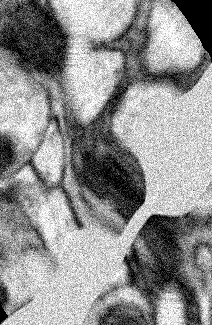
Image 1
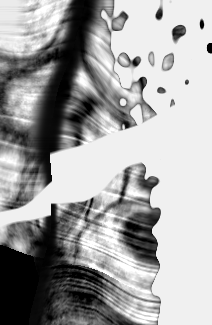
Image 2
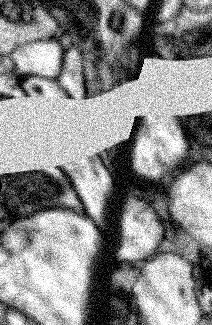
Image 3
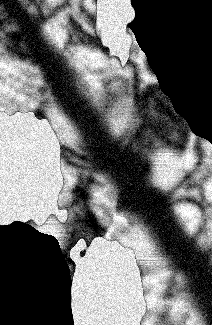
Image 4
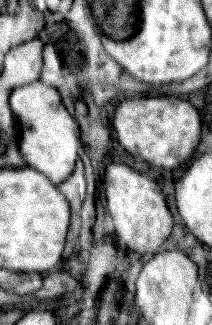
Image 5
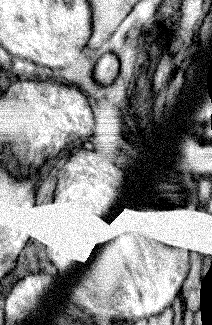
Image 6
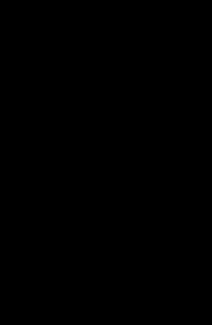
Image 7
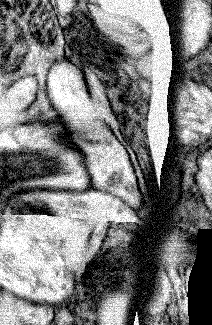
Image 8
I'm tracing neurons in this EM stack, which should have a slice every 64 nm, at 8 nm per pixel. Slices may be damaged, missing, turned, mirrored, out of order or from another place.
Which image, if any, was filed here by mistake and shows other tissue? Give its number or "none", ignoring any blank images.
none

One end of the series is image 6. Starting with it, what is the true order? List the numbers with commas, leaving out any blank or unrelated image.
6, 1, 2, 8, 4, 3, 5

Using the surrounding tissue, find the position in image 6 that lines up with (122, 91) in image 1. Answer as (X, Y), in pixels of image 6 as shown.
(69, 146)

